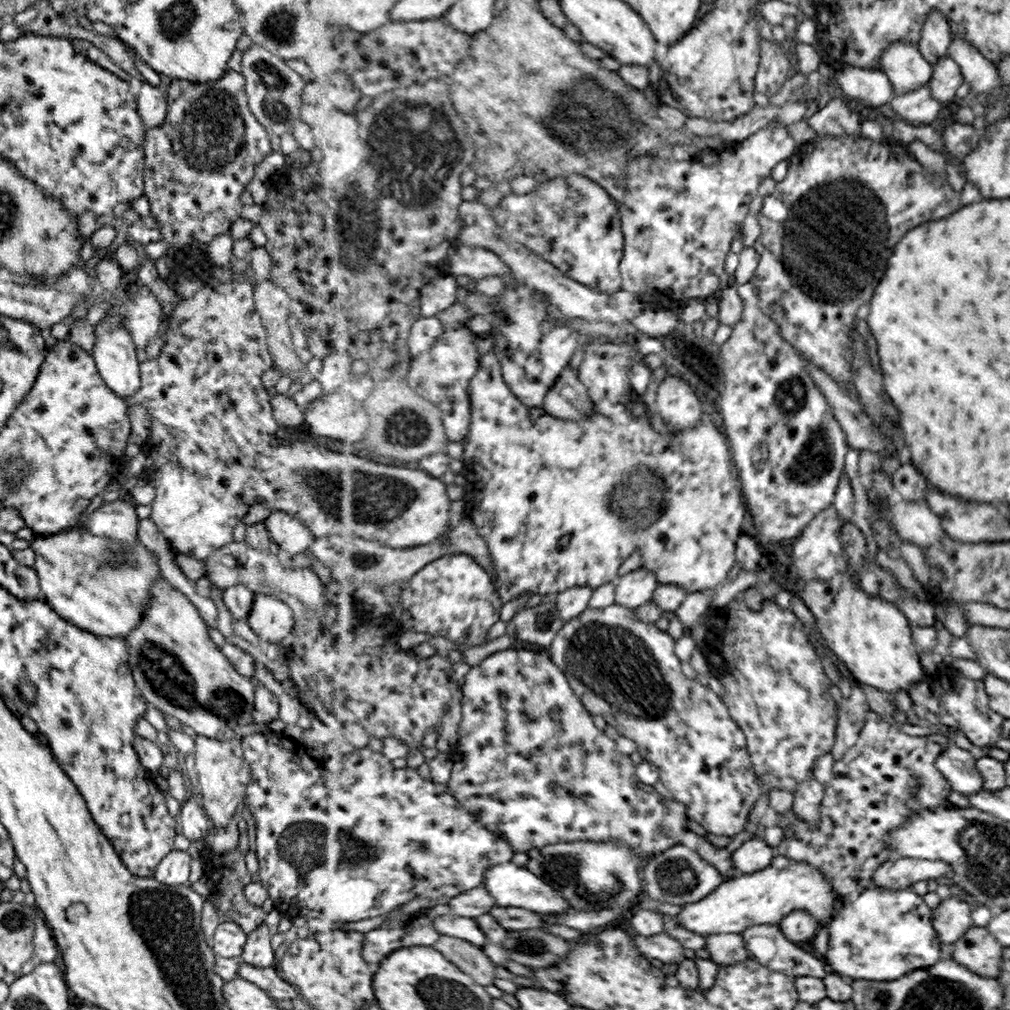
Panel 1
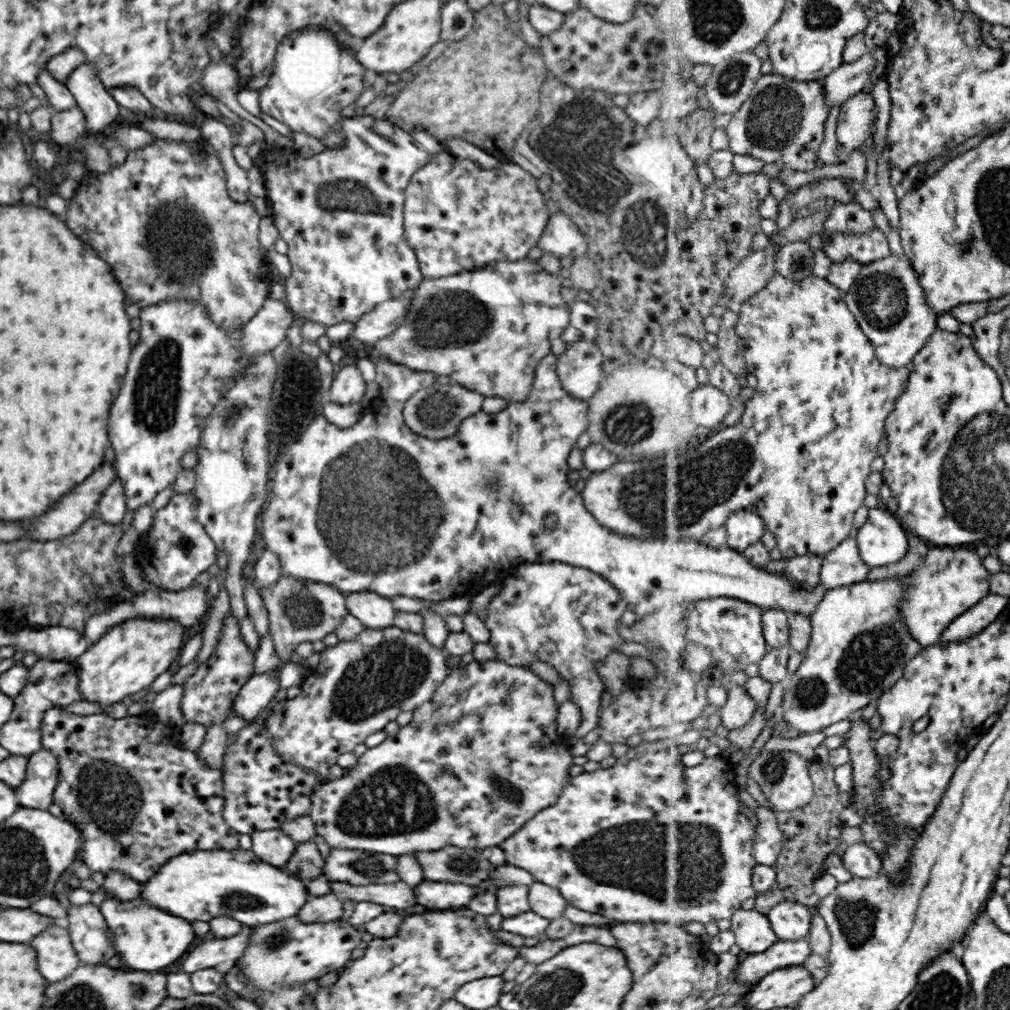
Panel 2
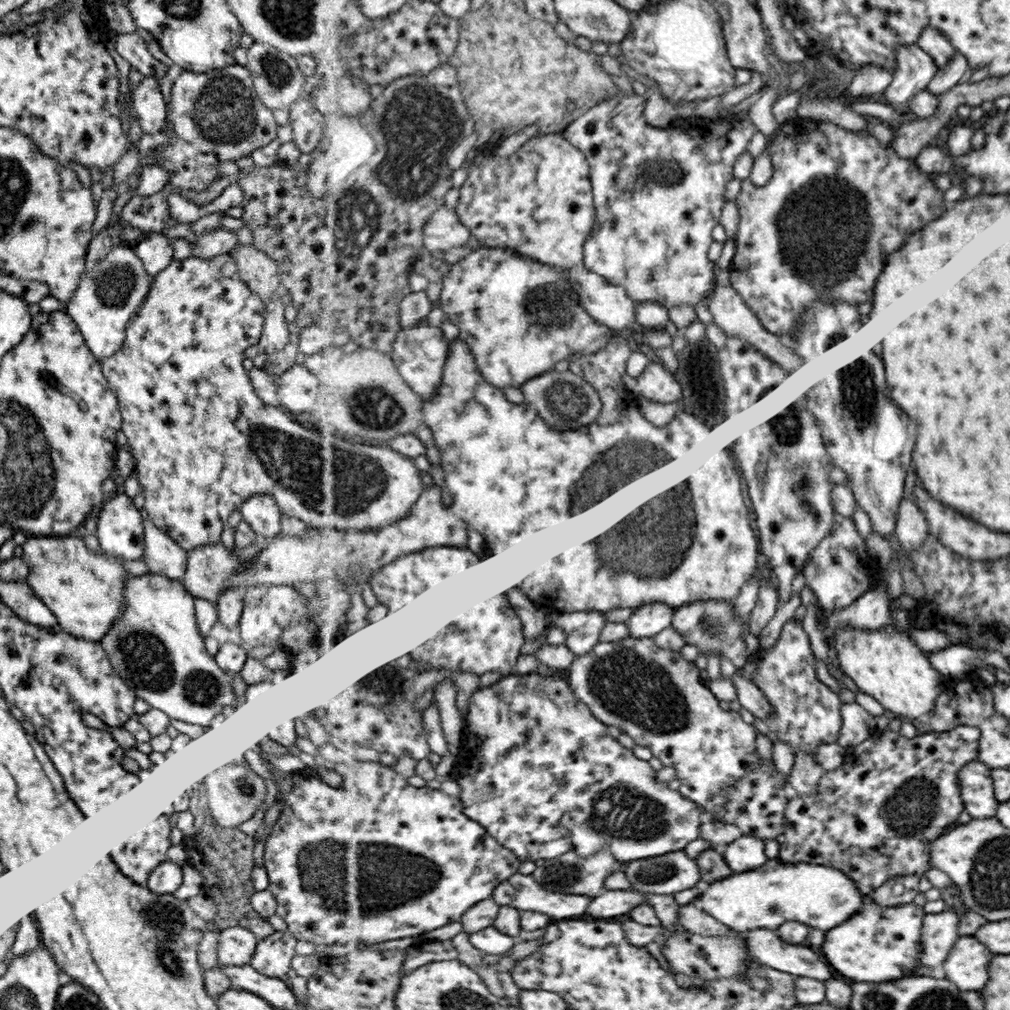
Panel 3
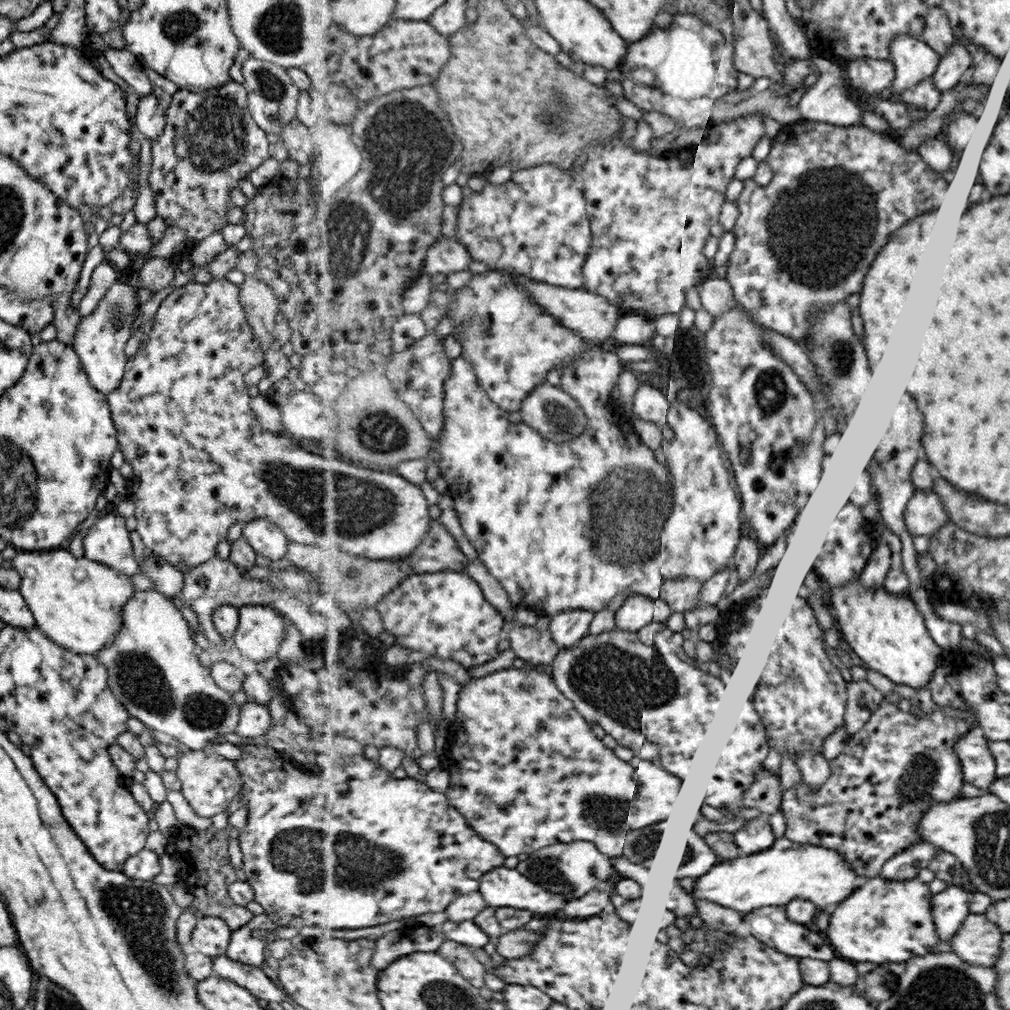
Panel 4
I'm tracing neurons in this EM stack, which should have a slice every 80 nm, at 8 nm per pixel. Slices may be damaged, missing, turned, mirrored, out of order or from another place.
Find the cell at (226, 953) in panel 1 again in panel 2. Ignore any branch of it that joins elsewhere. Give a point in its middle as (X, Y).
(791, 921)

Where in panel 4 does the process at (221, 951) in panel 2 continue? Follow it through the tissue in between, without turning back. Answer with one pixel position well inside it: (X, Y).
(772, 925)

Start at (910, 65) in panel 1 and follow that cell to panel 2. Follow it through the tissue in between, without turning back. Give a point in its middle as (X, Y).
(98, 109)

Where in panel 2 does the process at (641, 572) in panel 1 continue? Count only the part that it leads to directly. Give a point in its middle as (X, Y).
(371, 611)

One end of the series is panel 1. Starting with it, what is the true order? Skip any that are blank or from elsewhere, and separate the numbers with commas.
1, 4, 3, 2

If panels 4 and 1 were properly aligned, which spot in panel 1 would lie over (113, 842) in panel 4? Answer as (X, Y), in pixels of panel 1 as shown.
(141, 845)

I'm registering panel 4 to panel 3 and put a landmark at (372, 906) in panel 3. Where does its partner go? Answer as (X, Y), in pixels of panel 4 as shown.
(349, 893)

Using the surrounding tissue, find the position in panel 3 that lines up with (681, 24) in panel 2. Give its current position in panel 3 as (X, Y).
(322, 16)

